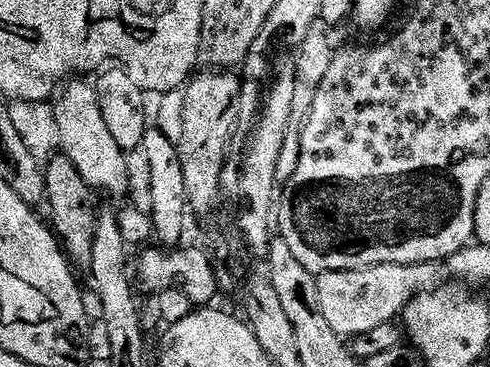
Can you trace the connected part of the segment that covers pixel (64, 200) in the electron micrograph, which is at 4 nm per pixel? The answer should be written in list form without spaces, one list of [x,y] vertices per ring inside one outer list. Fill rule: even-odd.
[[[55,155],[50,163],[45,165],[46,178],[45,203],[50,204],[50,220],[52,231],[71,265],[88,266],[92,262],[92,242],[94,241],[94,226],[97,220],[94,208],[95,193],[80,178],[76,166],[67,156]]]

